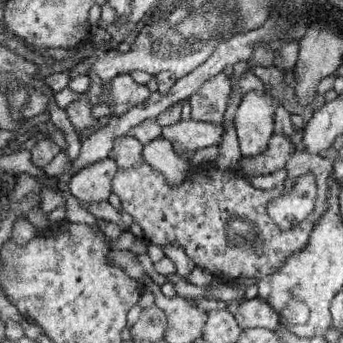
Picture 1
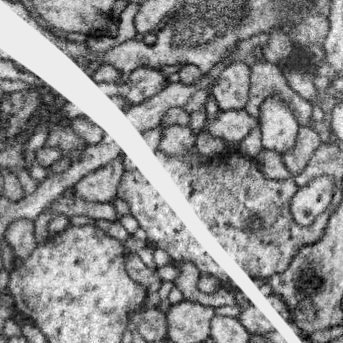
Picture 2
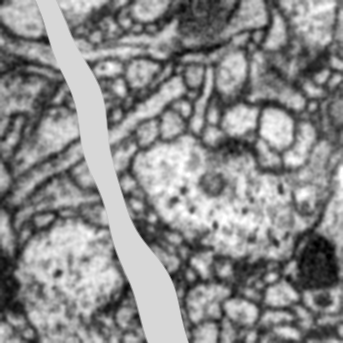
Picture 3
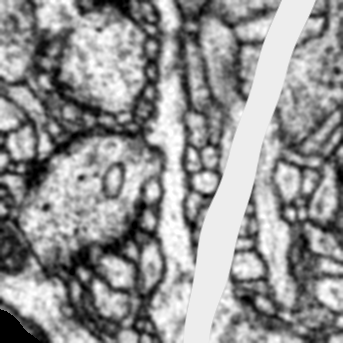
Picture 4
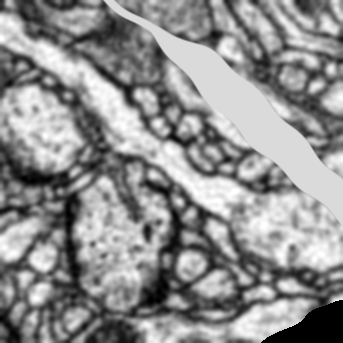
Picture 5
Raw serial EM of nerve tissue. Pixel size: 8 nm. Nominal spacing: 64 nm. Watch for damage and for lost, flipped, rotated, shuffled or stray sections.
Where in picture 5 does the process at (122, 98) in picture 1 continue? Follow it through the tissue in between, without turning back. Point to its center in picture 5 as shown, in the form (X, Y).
(229, 49)

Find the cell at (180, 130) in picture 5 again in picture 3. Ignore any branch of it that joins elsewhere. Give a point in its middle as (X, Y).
(173, 125)

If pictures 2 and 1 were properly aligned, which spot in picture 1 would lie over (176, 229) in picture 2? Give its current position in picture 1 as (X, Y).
(169, 224)

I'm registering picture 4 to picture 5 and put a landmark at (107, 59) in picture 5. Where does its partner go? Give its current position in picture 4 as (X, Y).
(200, 76)

